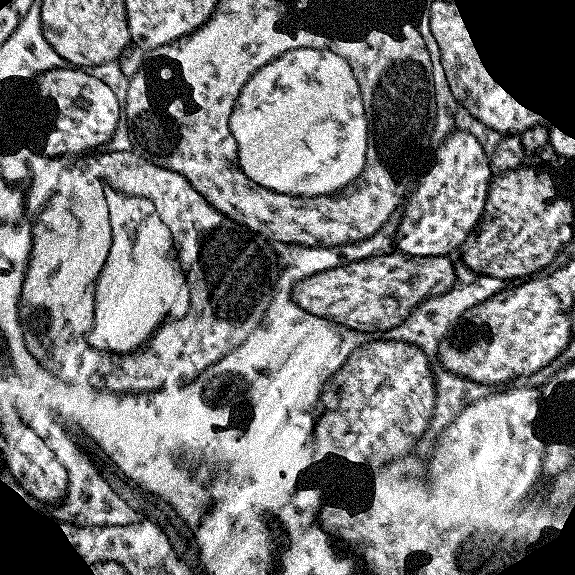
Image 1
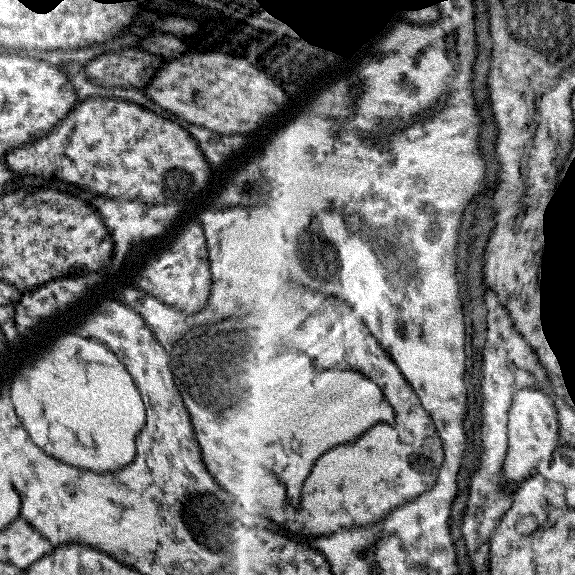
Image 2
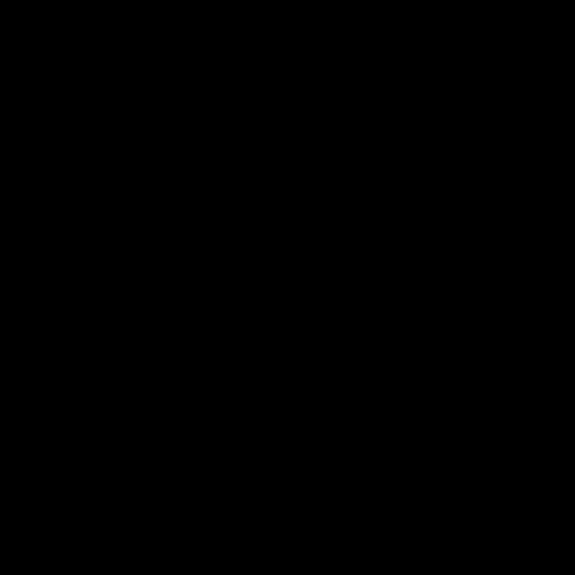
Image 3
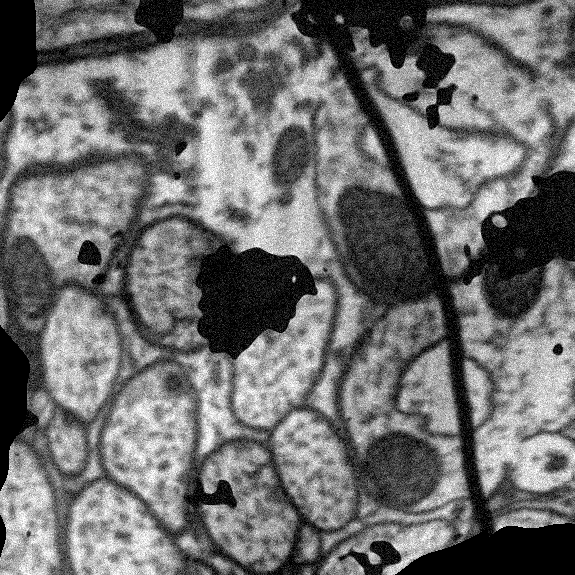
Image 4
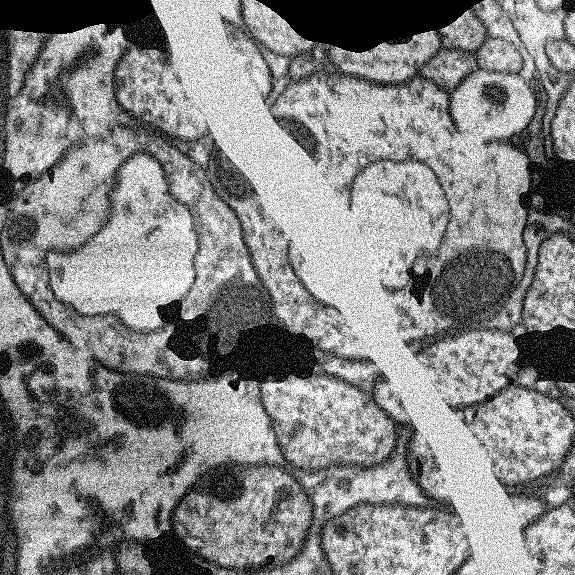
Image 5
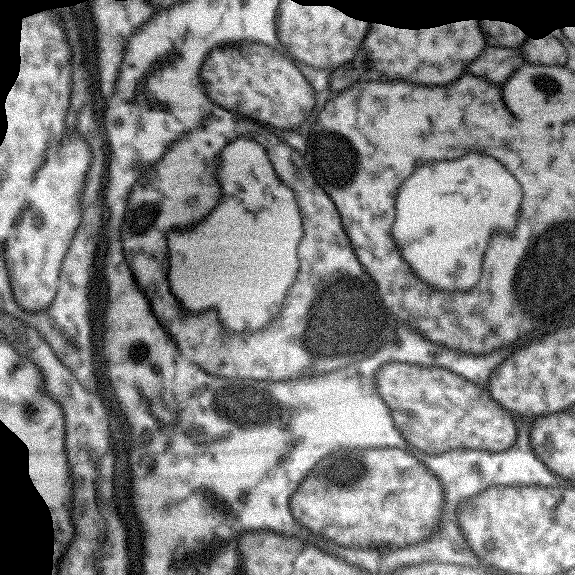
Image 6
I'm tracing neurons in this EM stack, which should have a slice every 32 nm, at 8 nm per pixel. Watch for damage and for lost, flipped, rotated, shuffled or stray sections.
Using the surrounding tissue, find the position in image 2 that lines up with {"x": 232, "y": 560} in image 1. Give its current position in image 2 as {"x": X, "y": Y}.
{"x": 453, "y": 157}

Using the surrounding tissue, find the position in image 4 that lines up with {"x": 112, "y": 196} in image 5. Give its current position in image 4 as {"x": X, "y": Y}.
{"x": 474, "y": 125}

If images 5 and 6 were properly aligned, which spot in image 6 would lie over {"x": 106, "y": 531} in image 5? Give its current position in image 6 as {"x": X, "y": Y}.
{"x": 224, "y": 521}

